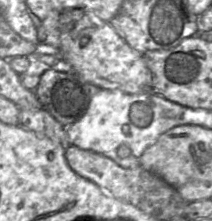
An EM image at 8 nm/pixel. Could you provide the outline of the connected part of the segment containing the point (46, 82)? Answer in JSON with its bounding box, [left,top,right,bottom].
[34,68,95,127]

